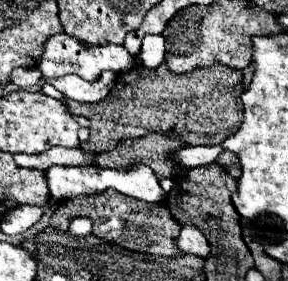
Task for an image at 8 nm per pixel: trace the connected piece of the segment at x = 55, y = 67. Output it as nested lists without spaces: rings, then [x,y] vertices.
[[[59,33],[59,35],[53,35],[51,39],[47,39],[41,61],[39,61],[39,69],[41,69],[43,77],[47,77],[47,79],[73,73],[73,75],[83,77],[85,81],[93,81],[93,79],[99,79],[99,75],[107,69],[111,69],[115,73],[127,73],[135,65],[135,61],[137,59],[119,45],[89,45],[67,33]]]

